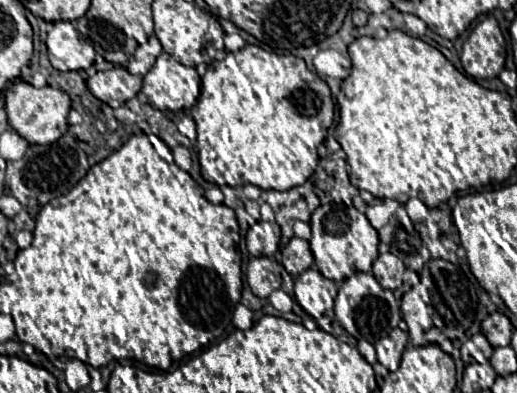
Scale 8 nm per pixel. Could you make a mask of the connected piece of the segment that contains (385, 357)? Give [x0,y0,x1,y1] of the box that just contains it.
[374,328,408,371]

